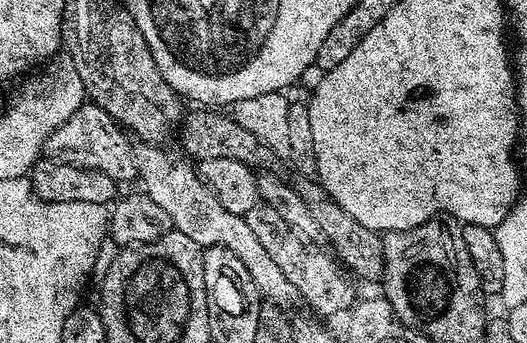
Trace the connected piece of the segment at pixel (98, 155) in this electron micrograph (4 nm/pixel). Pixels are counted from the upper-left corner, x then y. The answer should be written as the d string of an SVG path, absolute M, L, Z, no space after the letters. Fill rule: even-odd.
M80 106L78 112L70 116L70 120L66 120L44 141L42 154L43 157L52 158L62 164L74 164L87 170L101 170L117 184L124 184L131 178L133 181L137 177L133 139L126 133L125 127L114 121L101 106Z

